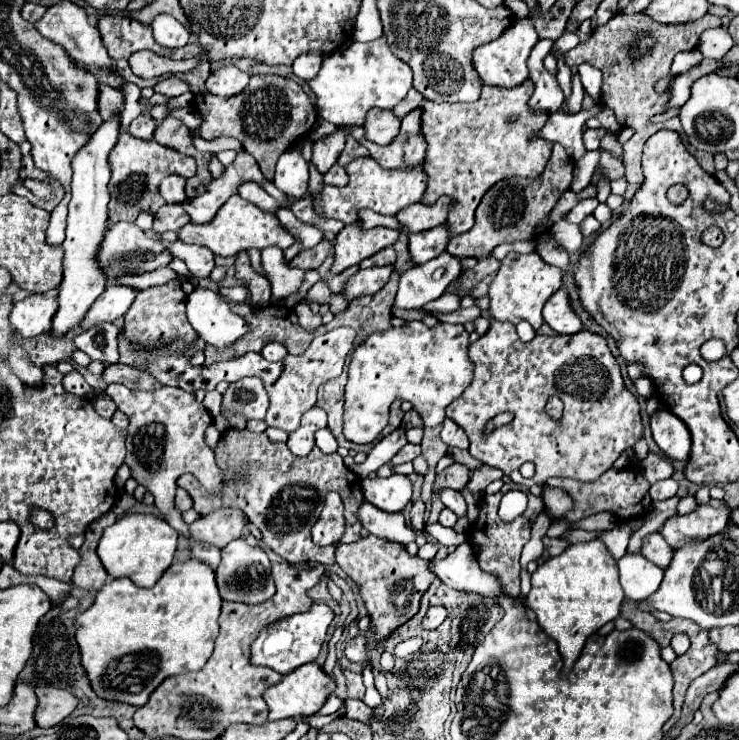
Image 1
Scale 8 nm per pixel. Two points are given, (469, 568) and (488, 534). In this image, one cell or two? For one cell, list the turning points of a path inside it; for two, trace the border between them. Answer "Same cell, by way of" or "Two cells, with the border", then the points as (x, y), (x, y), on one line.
Two cells, with the border (476, 557), (481, 569), (498, 575), (501, 579), (503, 590), (510, 598)

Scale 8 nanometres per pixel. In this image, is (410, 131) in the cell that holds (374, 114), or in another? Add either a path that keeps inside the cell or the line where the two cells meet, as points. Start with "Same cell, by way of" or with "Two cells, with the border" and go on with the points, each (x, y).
Two cells, with the border (363, 126), (363, 129), (365, 129), (365, 139), (376, 143), (376, 146), (387, 146), (399, 134), (402, 120)

